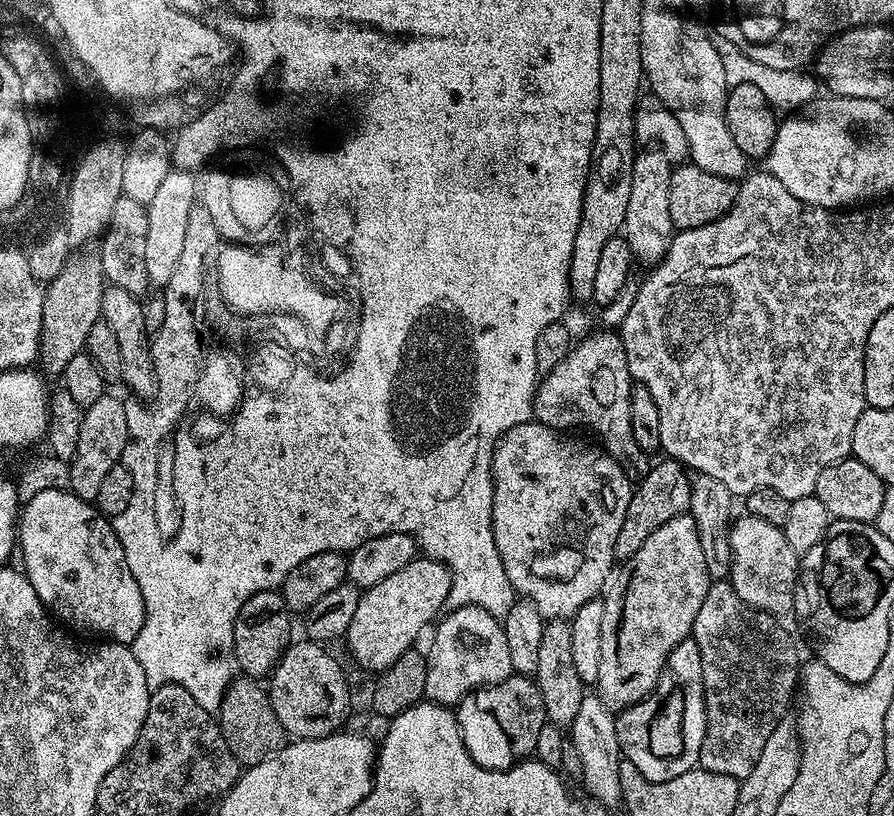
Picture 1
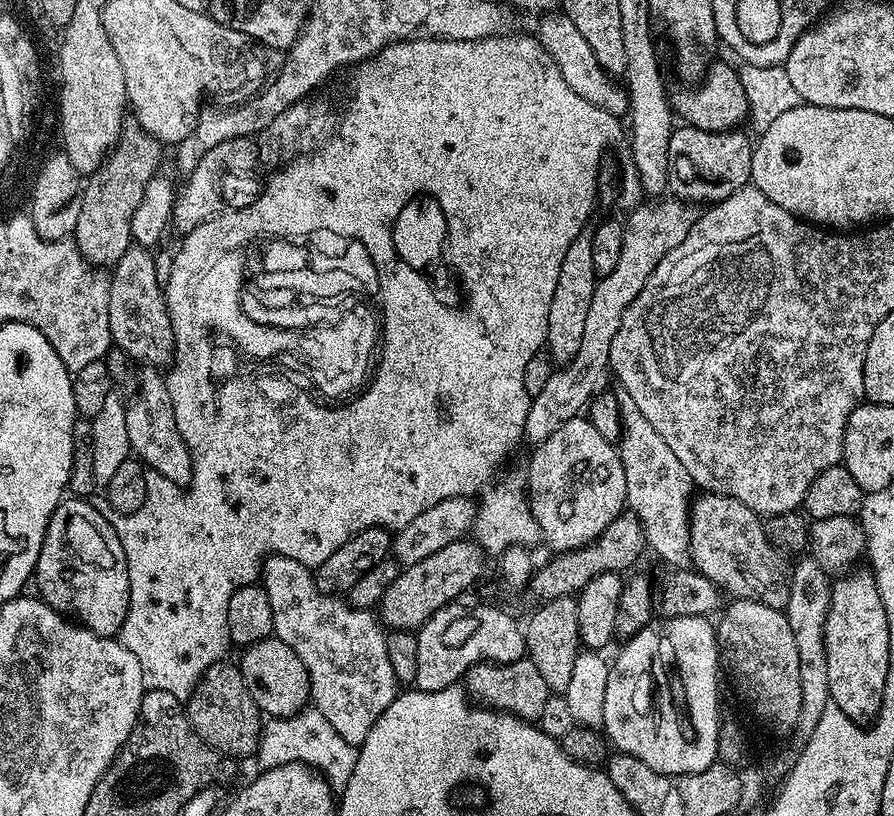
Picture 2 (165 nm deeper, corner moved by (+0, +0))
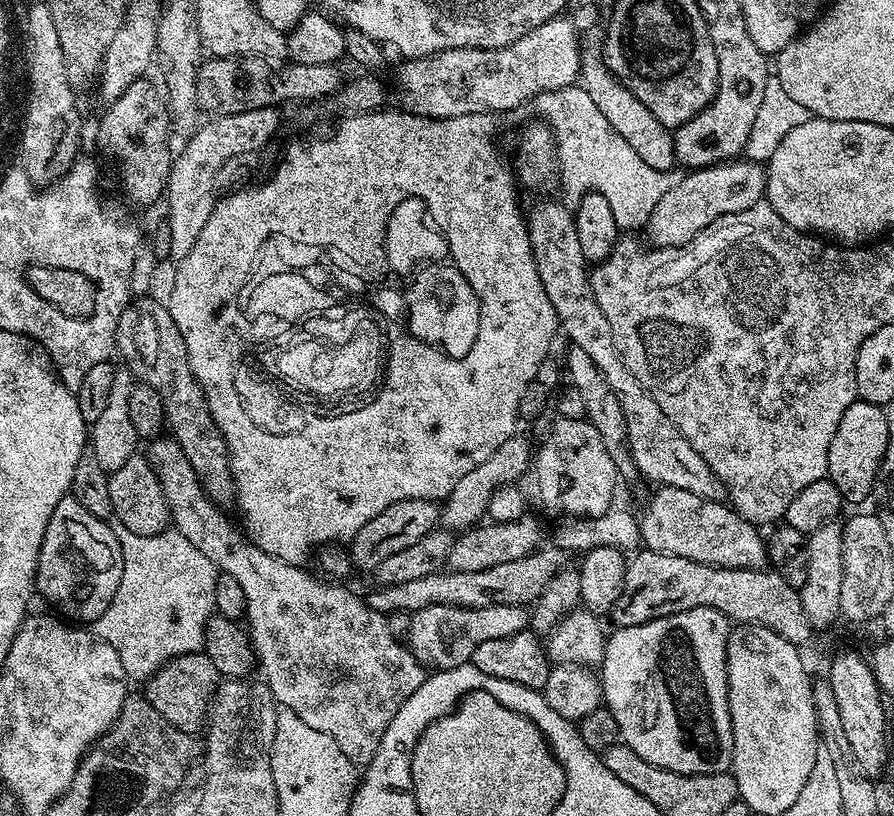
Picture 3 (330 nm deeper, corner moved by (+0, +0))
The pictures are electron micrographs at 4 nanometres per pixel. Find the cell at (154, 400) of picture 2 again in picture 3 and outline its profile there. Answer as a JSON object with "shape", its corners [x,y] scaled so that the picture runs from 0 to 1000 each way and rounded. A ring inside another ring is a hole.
{"shape":[[[180,533],[166,545],[163,558],[170,567],[172,581],[177,581],[196,651],[201,652],[208,664],[213,664],[218,680],[235,684],[235,689],[239,689],[247,702],[261,705],[271,718],[276,740],[275,770],[290,817],[295,817],[293,833],[303,846],[304,857],[314,869],[329,870],[329,875],[333,875],[342,890],[351,890],[351,895],[369,900],[369,904],[383,914],[383,924],[387,924],[394,936],[413,936],[423,919],[423,909],[427,909],[432,890],[436,890],[436,880],[441,880],[450,860],[454,860],[454,855],[459,855],[459,850],[472,841],[477,827],[475,815],[470,813],[460,794],[443,783],[434,766],[434,755],[428,750],[416,749],[411,734],[403,732],[402,735],[391,722],[380,721],[385,718],[379,714],[364,713],[357,705],[348,706],[340,701],[345,699],[320,689],[317,681],[298,679],[272,651],[263,652],[258,640],[246,629],[249,627],[247,621],[228,604],[221,581],[217,581],[217,571],[213,571],[213,561],[208,561],[204,547],[191,533]]]}

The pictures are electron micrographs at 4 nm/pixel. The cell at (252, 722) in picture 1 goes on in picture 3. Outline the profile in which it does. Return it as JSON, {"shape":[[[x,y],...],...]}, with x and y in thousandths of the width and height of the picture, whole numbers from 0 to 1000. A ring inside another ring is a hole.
{"shape":[[[228,798],[214,799],[197,804],[190,811],[186,811],[172,828],[160,839],[160,852],[190,885],[190,890],[199,890],[199,895],[223,898],[229,891],[233,869],[240,853],[248,830],[245,821],[235,811],[235,806]]]}

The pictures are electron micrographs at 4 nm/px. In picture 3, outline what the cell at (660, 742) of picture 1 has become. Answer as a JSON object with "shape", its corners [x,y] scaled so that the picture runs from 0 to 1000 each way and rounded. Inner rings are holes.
{"shape":[[[798,745],[763,748],[714,767],[689,770],[679,781],[676,809],[669,815],[673,858],[690,885],[692,906],[714,929],[764,951],[813,946],[819,940],[821,900],[814,864],[812,797],[817,761]]]}

